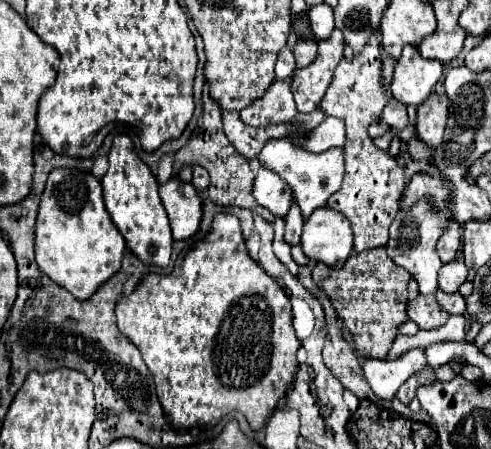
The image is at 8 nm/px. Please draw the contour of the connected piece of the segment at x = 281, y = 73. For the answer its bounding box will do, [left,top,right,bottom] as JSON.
[275,47,295,81]

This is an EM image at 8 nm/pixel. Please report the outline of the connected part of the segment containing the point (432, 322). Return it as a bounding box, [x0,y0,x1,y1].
[407,295,449,329]

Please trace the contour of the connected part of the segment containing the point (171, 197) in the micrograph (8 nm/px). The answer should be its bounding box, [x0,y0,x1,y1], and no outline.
[159,177,201,239]

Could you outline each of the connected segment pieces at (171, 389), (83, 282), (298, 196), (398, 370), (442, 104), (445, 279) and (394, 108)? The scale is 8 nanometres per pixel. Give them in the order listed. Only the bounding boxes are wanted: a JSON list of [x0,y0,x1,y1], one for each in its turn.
[[115,215,301,431],[35,169,125,301],[257,139,345,219],[361,349,429,399],[417,93,449,147],[439,259,467,293],[383,99,407,131]]

